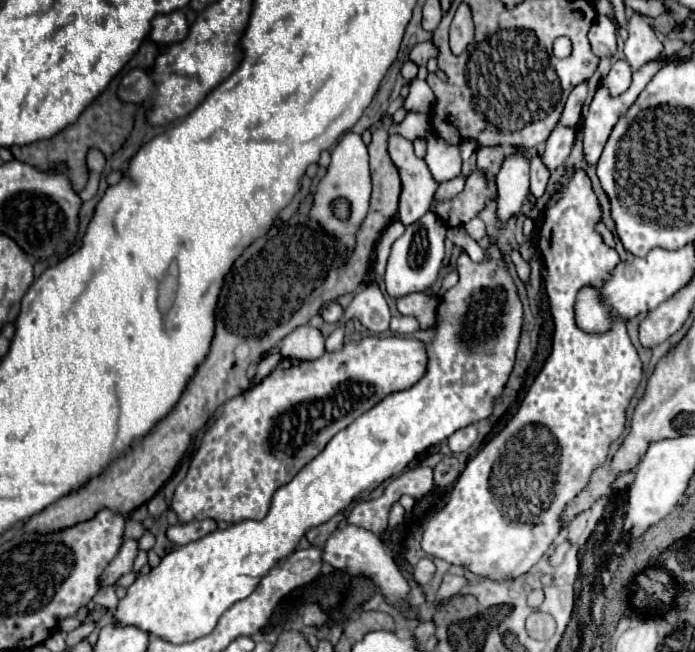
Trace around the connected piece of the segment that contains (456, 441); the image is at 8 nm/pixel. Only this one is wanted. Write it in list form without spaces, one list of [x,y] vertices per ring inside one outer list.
[[[470,424],[470,426],[466,426],[466,428],[456,430],[456,432],[448,438],[448,446],[450,446],[450,450],[452,450],[454,454],[458,454],[458,452],[468,450],[468,448],[474,444],[476,438],[478,438],[478,430],[476,430],[474,424]]]

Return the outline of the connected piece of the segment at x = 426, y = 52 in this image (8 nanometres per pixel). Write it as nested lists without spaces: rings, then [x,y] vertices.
[[[432,40],[416,44],[414,50],[410,52],[410,60],[416,62],[418,66],[424,66],[430,58],[436,58],[436,56],[438,56],[438,50],[436,50],[436,44]]]

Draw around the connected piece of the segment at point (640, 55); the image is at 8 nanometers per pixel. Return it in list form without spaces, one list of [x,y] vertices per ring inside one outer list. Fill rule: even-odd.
[[[636,14],[628,22],[628,34],[630,36],[626,40],[624,54],[626,54],[626,60],[632,66],[632,70],[640,70],[644,64],[656,60],[662,54],[664,46],[656,38],[654,28],[650,26],[650,22],[644,16]]]

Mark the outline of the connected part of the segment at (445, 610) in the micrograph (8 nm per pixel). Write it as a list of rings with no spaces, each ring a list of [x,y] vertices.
[[[452,596],[450,600],[442,602],[434,614],[436,626],[450,626],[454,622],[464,622],[470,620],[472,616],[478,614],[478,602],[474,596]]]

